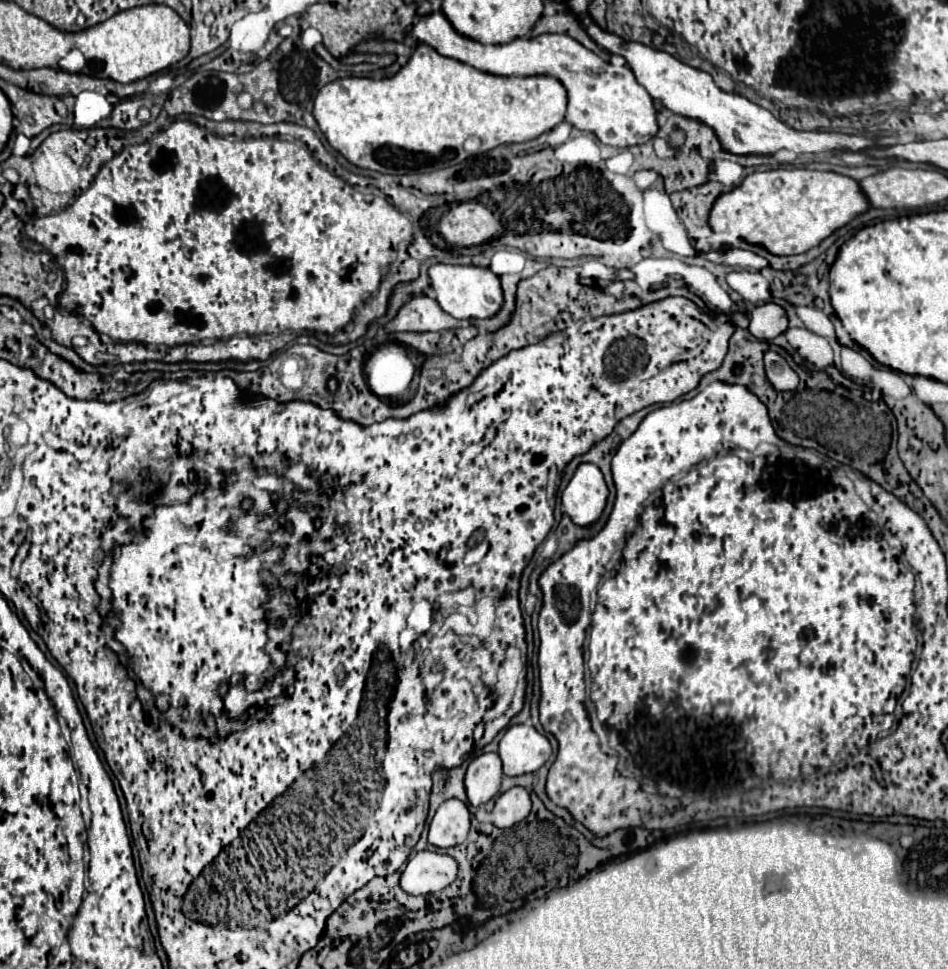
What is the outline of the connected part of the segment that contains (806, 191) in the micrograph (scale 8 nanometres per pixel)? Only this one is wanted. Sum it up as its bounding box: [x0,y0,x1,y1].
[709,168,869,256]

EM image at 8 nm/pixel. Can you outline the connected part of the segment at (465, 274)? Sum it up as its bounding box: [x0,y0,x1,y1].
[429,264,503,320]

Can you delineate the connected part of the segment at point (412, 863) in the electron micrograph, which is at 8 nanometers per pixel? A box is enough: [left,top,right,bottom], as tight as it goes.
[401,852,457,894]

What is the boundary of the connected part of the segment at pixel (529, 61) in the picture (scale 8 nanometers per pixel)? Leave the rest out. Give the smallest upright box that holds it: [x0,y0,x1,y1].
[409,12,657,148]

